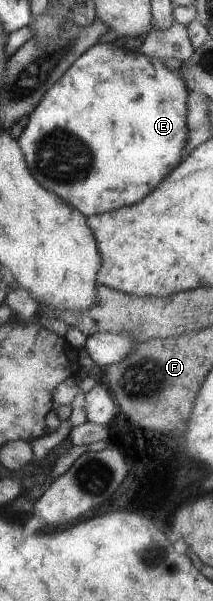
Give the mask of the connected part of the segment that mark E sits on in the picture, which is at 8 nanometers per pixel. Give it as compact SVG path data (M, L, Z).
M97 42L43 94L29 115L29 123L19 135L29 171L37 183L85 217L135 205L157 188L186 156L189 92L181 71L169 69L162 59L129 51L115 42Z

